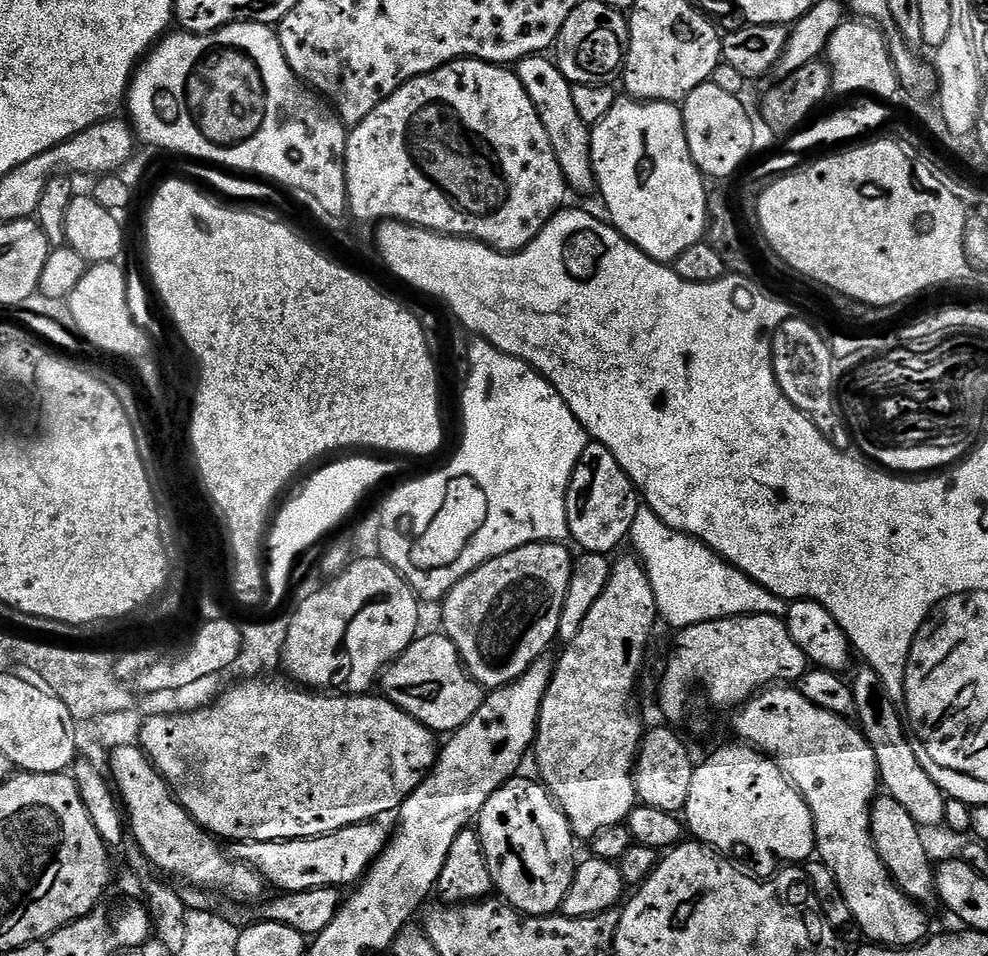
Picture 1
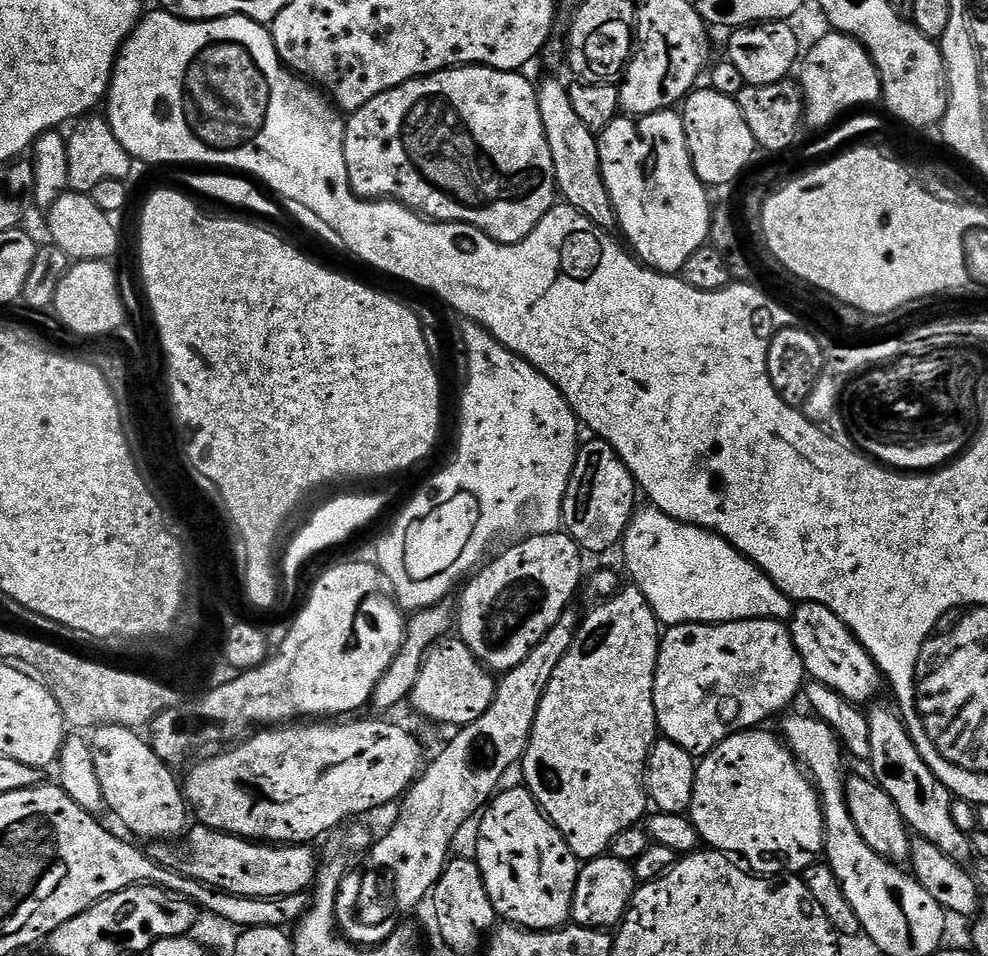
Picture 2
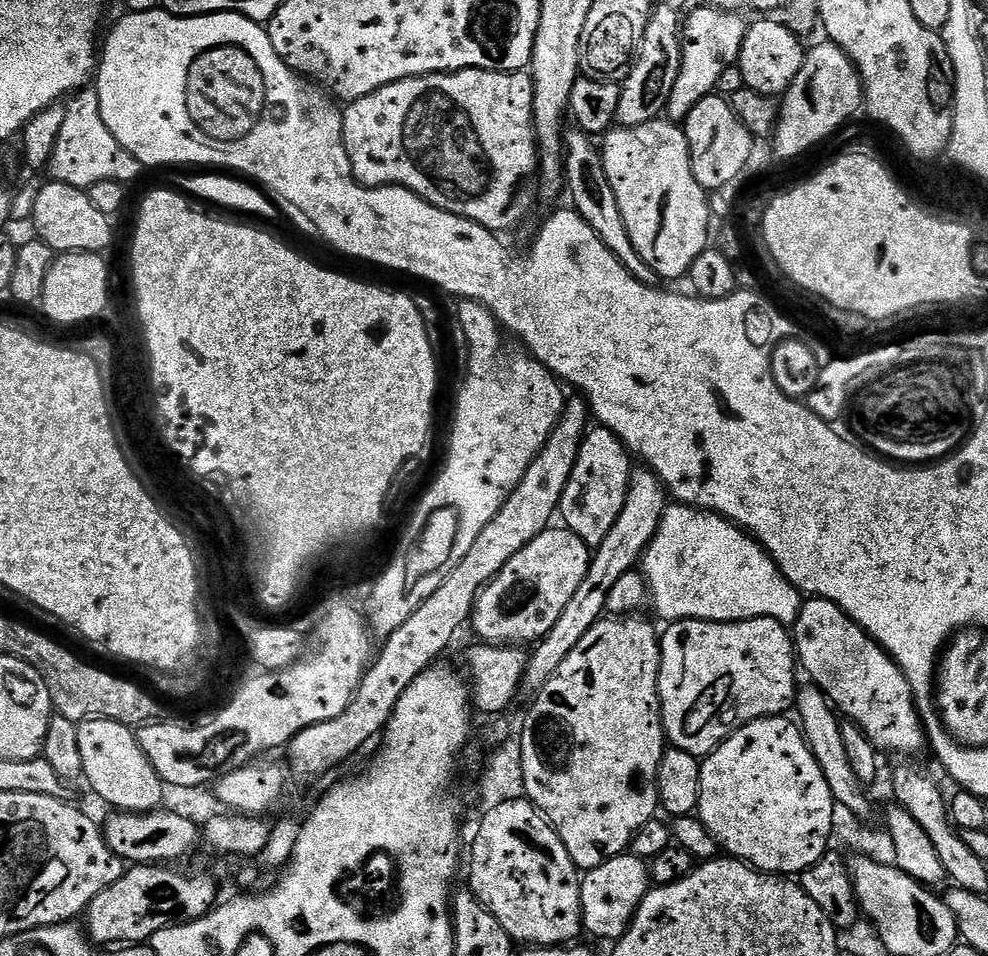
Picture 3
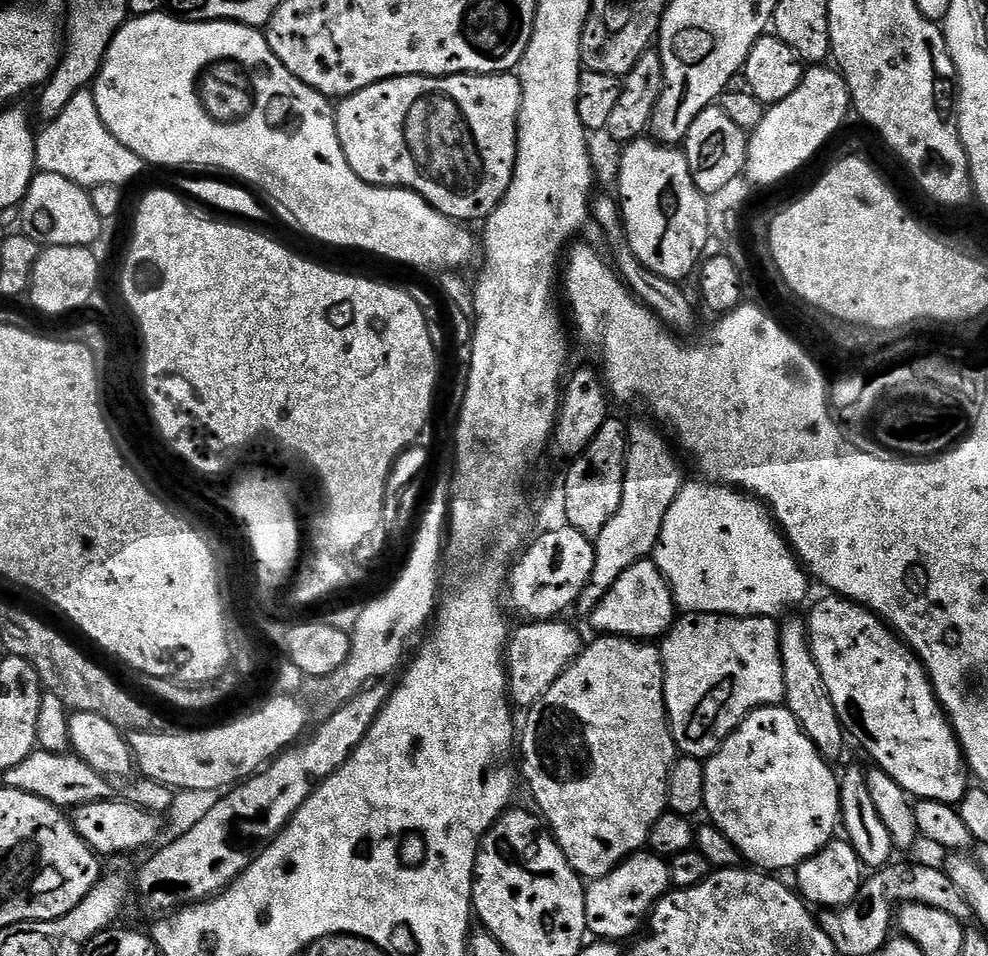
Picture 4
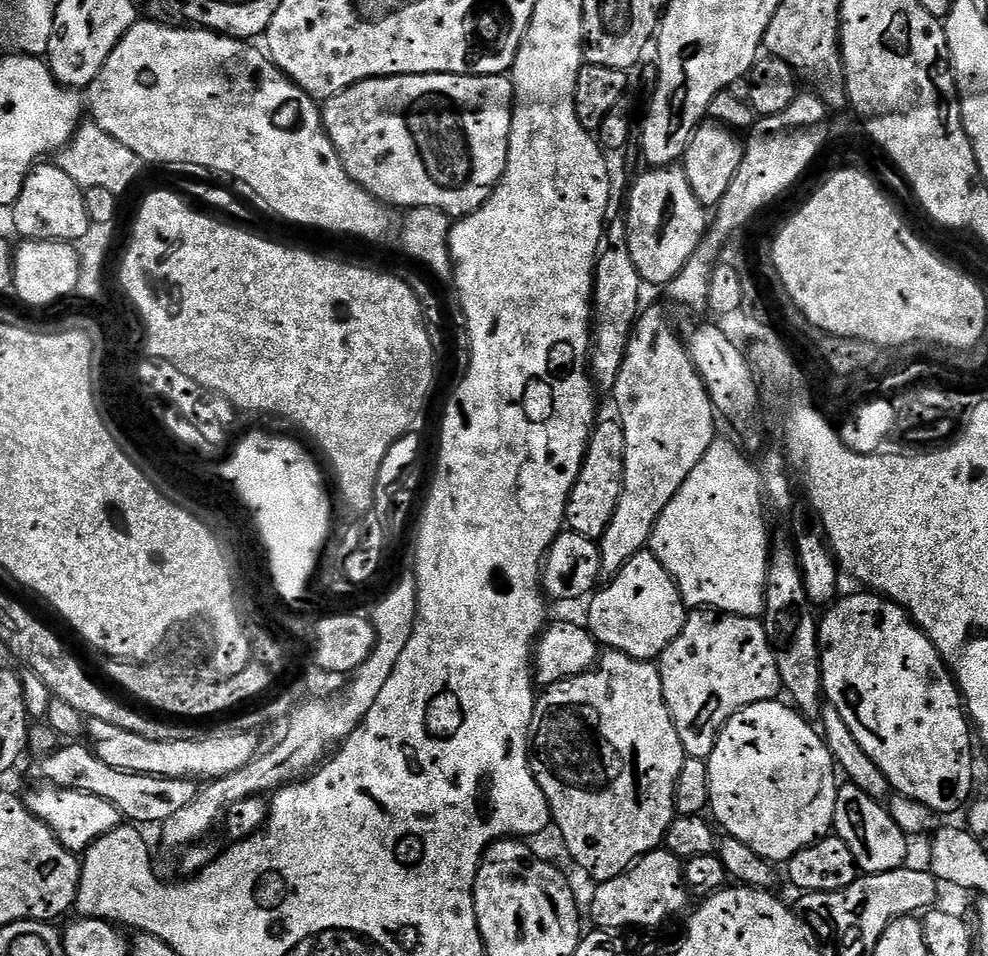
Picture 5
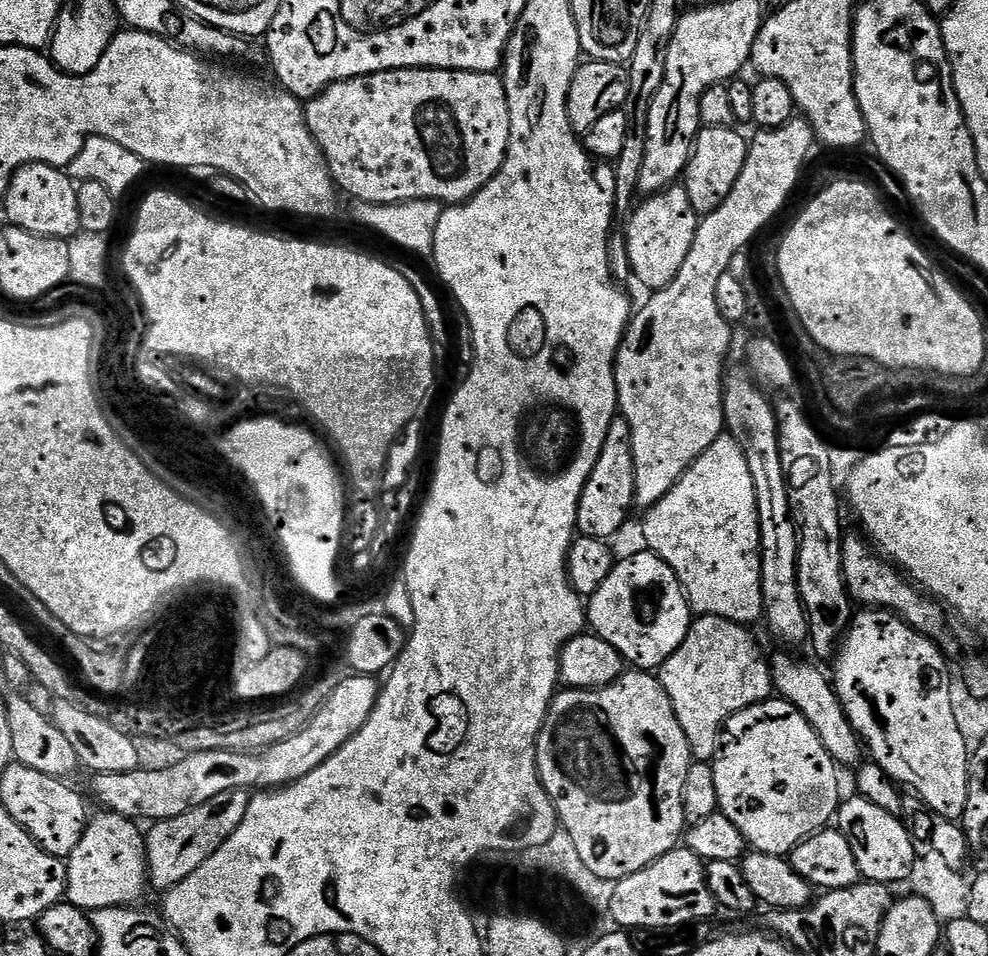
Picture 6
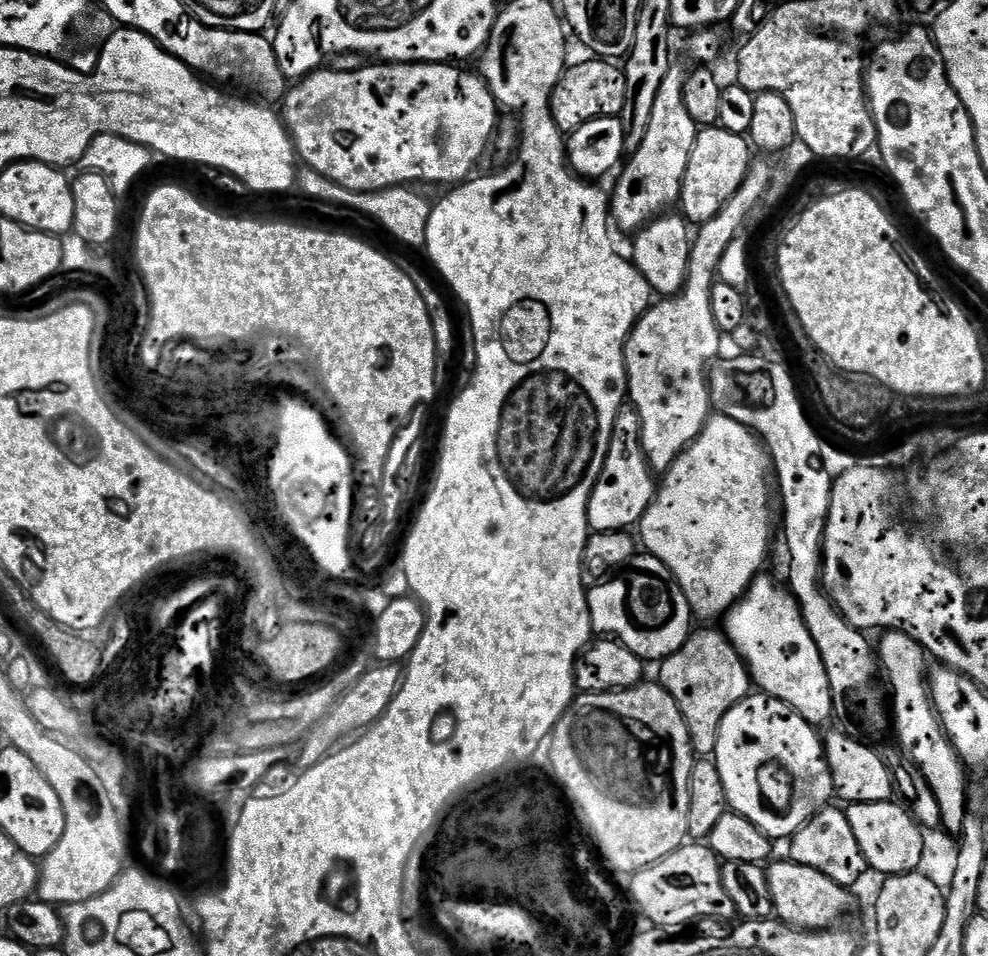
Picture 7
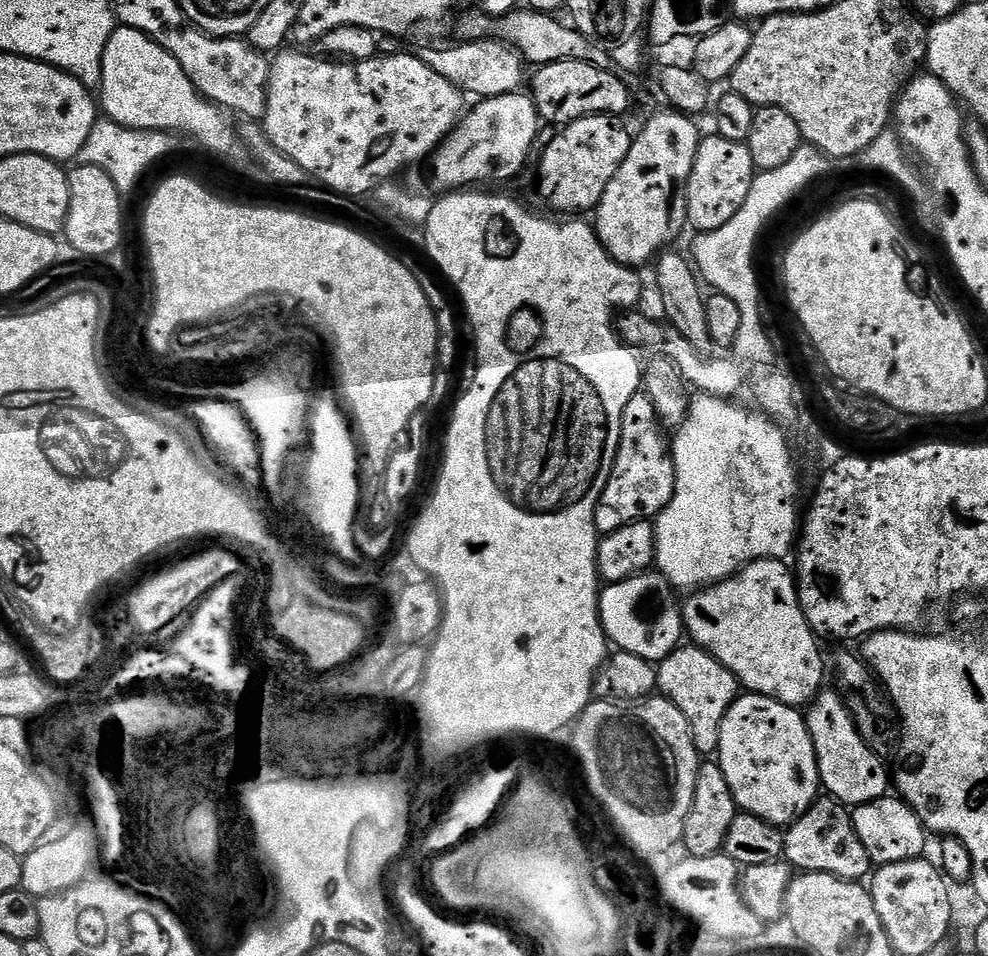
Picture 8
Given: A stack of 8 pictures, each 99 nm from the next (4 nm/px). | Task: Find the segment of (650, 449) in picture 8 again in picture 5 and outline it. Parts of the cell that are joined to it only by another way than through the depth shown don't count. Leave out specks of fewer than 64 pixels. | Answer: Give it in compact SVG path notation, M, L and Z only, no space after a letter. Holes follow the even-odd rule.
M601 419L593 428L582 462L582 470L574 482L566 506L567 527L594 541L599 541L606 526L610 526L610 518L614 518L614 510L618 506L618 498L622 494L622 482L624 481L626 434L622 430L619 419L611 419Z

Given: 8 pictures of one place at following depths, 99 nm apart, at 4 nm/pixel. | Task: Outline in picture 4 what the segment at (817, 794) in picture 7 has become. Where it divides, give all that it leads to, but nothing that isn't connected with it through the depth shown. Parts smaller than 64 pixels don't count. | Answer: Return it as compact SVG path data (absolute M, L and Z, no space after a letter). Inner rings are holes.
M773 706L770 708L759 708L754 710L743 722L741 722L731 734L726 738L726 742L715 752L714 755L707 757L704 765L706 774L706 798L704 799L704 812L707 819L716 825L716 829L725 836L730 838L730 842L740 851L741 857L749 865L755 866L760 870L767 870L772 874L780 874L783 868L794 870L806 858L818 854L837 835L840 819L840 781L837 773L832 773L829 761L825 760L823 754L810 742L810 738L802 730L798 718L787 706Z

